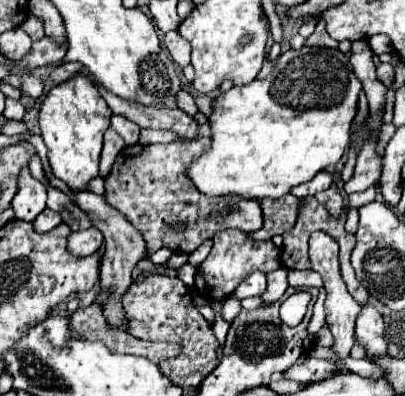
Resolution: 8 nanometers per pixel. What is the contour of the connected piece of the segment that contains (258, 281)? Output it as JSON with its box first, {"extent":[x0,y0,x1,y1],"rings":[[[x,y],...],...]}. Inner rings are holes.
{"extent":[234,272,266,300],"rings":[[[252,272],[248,278],[244,278],[240,282],[234,296],[242,300],[242,298],[248,298],[248,296],[262,296],[264,292],[266,292],[266,274]]]}

